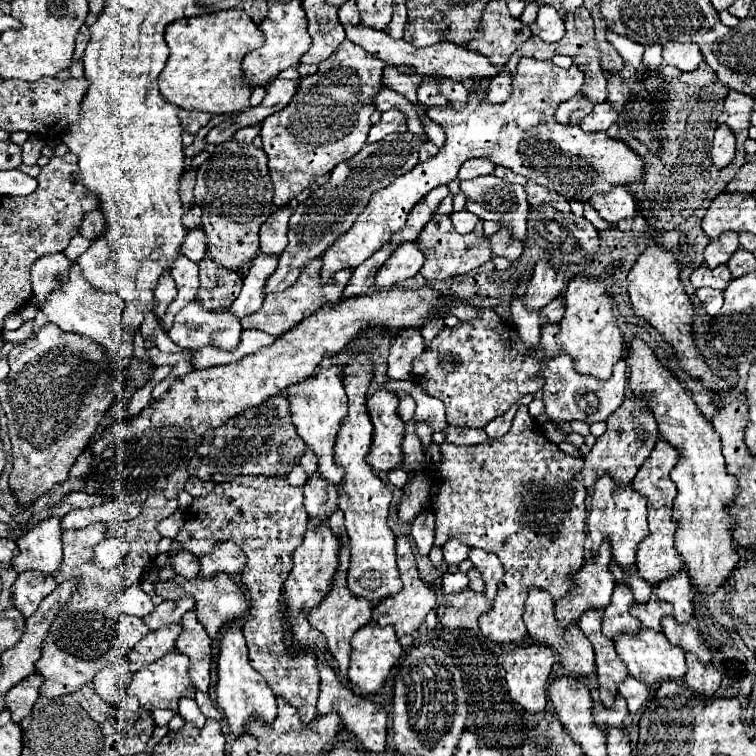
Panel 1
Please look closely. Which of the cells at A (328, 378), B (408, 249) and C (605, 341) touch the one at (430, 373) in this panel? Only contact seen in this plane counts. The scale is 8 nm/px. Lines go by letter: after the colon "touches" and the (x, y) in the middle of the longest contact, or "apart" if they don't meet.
A: apart
B: apart
C: touches (557, 341)

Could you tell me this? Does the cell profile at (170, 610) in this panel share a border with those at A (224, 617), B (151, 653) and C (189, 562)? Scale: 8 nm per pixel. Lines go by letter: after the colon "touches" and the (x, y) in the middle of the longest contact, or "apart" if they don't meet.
A: touches (182, 597)
B: touches (164, 625)
C: apart

